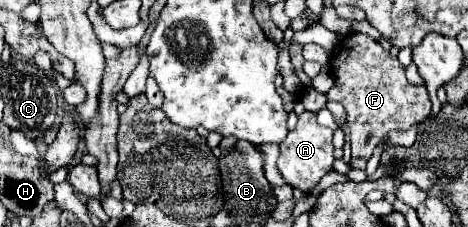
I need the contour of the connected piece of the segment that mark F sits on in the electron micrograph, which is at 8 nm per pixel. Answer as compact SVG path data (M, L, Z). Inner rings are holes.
M363 33L347 35L339 45L339 53L337 47L333 53L333 73L337 83L327 93L327 99L343 103L347 111L353 157L363 157L367 161L391 129L407 129L421 123L421 119L431 113L427 89L423 85L411 85L405 79L405 67L371 37Z

